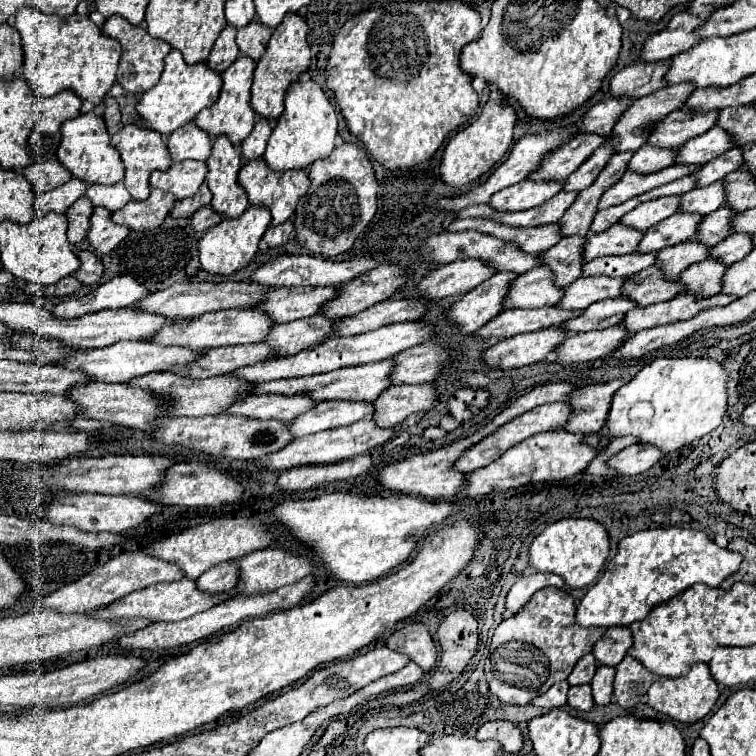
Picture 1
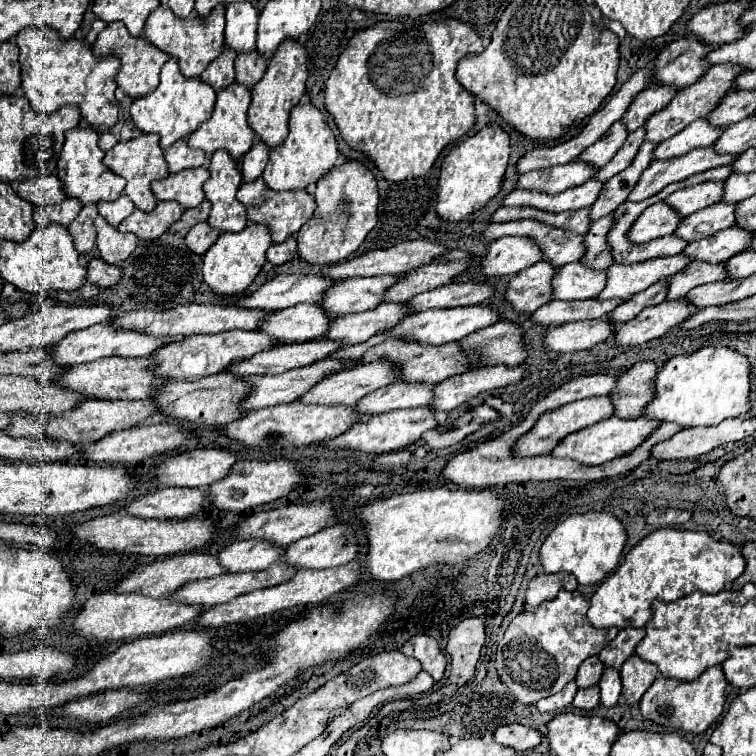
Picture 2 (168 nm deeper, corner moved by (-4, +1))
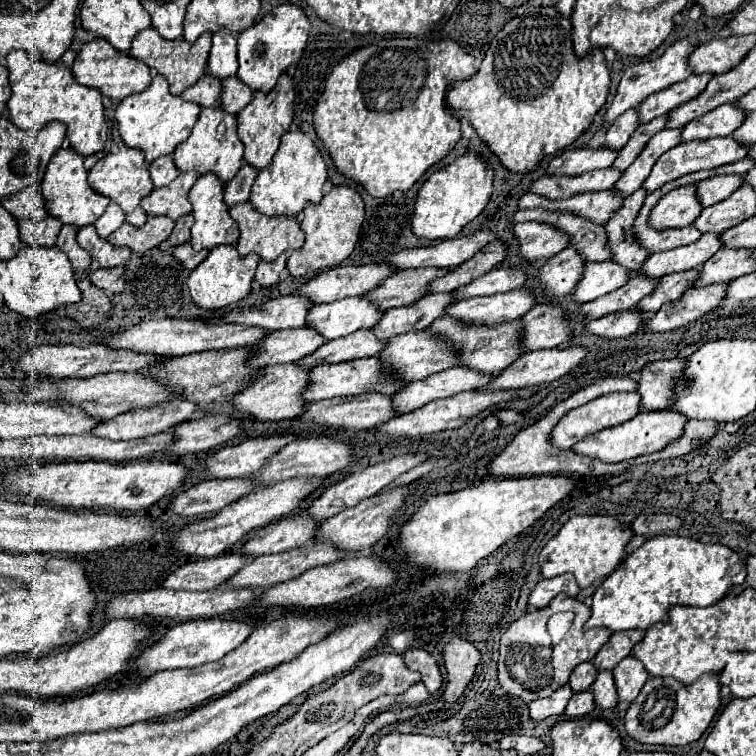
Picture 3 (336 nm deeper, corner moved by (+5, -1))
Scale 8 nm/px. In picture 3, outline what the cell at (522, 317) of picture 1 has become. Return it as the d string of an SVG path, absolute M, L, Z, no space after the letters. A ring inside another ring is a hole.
M637 275L637 277L629 279L625 287L621 287L613 293L607 293L595 301L583 303L581 311L587 319L599 319L599 317L615 313L615 311L627 311L627 309L635 307L645 295L651 295L651 291L655 291L655 287L659 287L659 279L649 279L647 275Z

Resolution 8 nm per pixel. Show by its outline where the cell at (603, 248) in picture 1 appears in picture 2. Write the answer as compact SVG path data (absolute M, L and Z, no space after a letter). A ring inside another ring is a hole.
M654 203L652 207L644 209L644 213L632 223L626 237L634 245L642 245L656 237L670 235L678 223L680 215L676 211L672 211L666 203Z

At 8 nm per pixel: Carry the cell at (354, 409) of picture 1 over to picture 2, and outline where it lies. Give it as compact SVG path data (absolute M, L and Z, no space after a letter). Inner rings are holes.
M396 383L384 389L376 389L376 393L368 393L356 403L358 415L376 415L394 409L408 409L406 405L424 407L432 399L432 385L408 385Z

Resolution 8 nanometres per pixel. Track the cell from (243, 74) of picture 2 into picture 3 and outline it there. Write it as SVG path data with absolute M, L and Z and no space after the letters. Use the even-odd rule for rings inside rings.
M231 77L231 79L225 79L221 83L221 109L231 113L231 115L237 115L237 111L245 109L251 99L253 99L253 91L243 85L237 77Z

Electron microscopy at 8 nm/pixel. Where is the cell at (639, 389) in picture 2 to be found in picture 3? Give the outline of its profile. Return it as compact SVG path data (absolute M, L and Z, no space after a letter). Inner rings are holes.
M671 359L671 361L657 361L643 367L639 377L641 393L641 407L643 411L657 411L657 409L671 409L675 403L675 387L683 377L687 359Z

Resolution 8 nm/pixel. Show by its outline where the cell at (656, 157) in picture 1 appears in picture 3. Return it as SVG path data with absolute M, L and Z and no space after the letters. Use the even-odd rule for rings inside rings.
M719 105L699 119L687 123L683 127L683 141L725 137L731 135L743 121L743 111L735 111L735 105Z

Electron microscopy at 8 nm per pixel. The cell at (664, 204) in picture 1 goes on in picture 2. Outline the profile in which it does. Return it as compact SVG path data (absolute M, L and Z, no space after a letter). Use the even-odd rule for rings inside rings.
M708 181L708 183L688 187L688 189L680 189L668 195L664 201L668 201L668 205L672 205L672 209L680 213L680 217L686 217L708 205L714 205L716 201L720 201L720 197L722 197L722 181L720 183Z

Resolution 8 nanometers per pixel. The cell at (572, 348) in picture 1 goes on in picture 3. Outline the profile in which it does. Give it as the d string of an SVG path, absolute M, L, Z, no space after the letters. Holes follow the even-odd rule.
M715 283L707 287L695 287L683 295L681 301L677 303L667 303L663 305L653 317L647 317L645 327L651 331L671 331L677 327L683 327L709 311L717 309L719 303L727 295L729 283Z

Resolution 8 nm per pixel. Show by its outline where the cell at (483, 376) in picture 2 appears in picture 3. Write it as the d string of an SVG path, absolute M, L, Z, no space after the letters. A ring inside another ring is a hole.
M555 347L539 349L525 353L511 367L499 373L487 387L487 391L497 389L521 389L521 387L539 387L551 383L571 369L575 369L587 355L585 347Z

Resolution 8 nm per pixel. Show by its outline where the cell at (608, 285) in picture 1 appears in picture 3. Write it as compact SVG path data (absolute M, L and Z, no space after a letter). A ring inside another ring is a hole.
M703 233L691 245L653 253L639 271L631 271L631 277L639 275L639 273L645 273L649 277L663 277L669 273L695 269L695 267L703 265L711 255L715 255L715 251L719 251L723 247L723 243L719 243L719 239L721 239L721 233Z

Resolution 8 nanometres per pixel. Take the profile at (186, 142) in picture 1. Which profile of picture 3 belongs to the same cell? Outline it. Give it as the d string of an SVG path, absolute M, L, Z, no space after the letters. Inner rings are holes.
M165 155L149 165L149 173L151 173L153 187L163 187L163 185L169 185L179 175L179 169L175 167L173 157Z

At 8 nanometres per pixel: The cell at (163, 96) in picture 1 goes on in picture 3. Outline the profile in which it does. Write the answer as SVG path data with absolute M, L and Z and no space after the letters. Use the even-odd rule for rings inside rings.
M155 75L151 85L143 93L125 97L117 105L115 119L117 119L117 129L123 143L127 147L141 149L145 153L145 161L153 163L161 155L171 155L175 147L191 135L191 129L197 123L199 111L201 111L199 105L185 101L177 95L171 95L167 79L163 75Z

